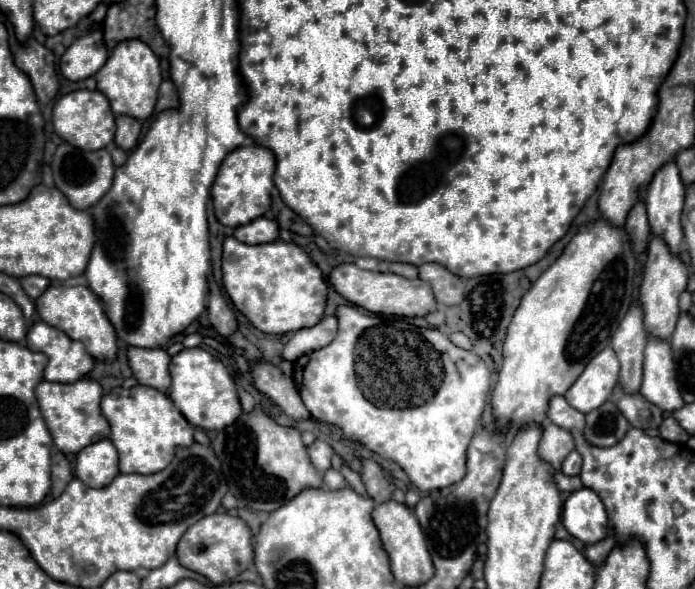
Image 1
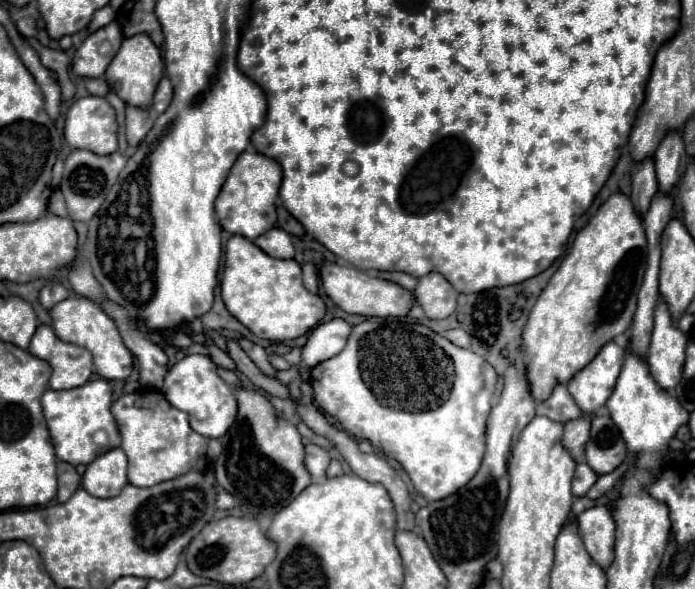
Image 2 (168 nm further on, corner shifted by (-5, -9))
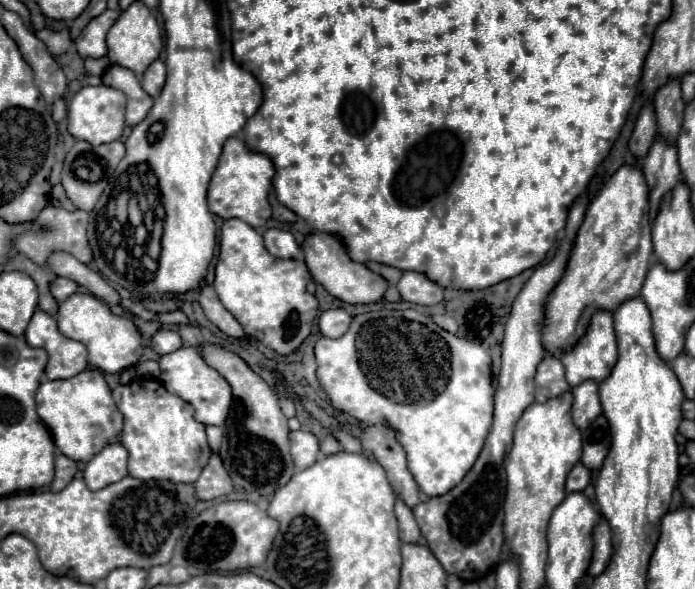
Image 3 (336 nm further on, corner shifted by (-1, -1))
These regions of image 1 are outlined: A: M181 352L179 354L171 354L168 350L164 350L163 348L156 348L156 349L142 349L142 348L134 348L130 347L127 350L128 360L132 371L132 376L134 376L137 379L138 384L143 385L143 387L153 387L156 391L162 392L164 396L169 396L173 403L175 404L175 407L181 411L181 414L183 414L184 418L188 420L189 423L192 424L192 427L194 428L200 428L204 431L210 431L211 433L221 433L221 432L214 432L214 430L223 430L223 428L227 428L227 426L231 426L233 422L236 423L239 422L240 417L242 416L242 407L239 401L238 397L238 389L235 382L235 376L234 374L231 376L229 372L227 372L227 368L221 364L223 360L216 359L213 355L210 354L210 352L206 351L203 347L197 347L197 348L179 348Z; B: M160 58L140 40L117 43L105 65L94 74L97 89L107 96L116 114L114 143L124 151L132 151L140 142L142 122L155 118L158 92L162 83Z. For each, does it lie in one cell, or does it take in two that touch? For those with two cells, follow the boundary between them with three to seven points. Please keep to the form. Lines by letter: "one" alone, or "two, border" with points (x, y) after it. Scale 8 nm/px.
A: two, border (171, 354), (168, 367), (170, 376), (169, 395)
B: two, border (116, 115), (129, 115), (142, 121)

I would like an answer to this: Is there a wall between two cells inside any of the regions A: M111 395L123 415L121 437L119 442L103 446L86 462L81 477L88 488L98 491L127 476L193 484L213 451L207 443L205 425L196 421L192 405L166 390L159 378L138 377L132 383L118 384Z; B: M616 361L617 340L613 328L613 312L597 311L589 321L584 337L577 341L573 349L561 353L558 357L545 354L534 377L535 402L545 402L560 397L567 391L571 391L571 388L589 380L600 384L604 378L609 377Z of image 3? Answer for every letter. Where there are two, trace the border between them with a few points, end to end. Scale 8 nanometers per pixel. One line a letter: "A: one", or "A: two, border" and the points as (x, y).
A: two, border (118, 442), (127, 450), (126, 469), (129, 475)
B: two, border (558, 356), (563, 366), (565, 380), (571, 387)

